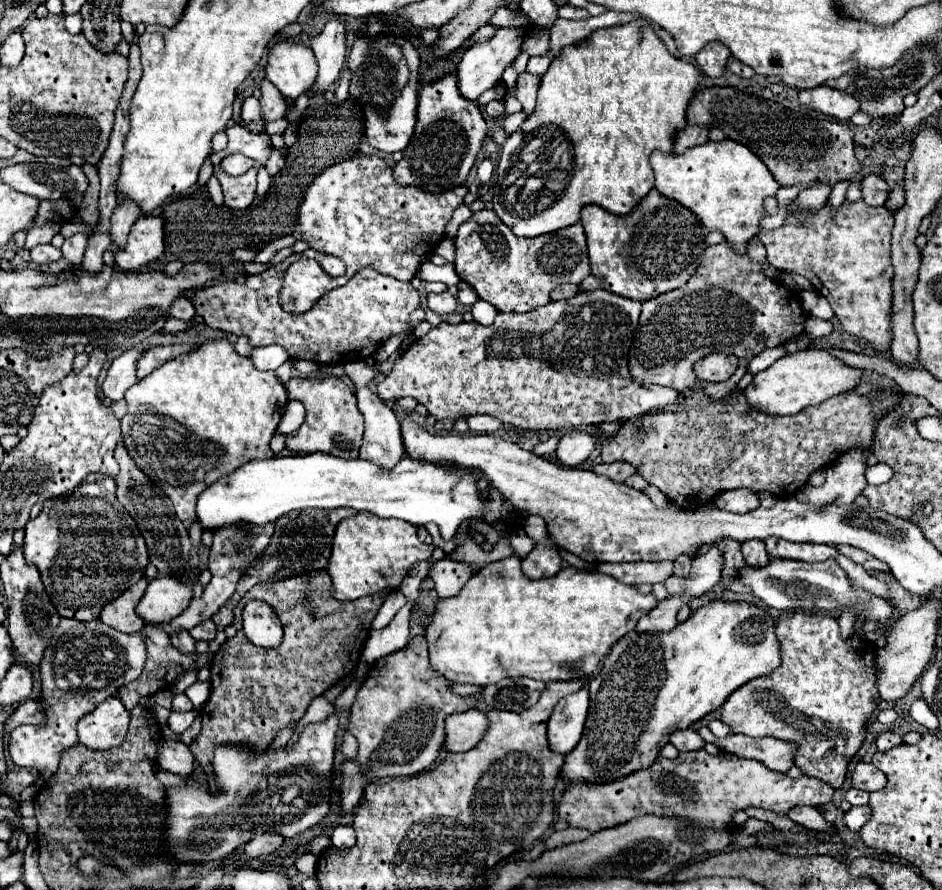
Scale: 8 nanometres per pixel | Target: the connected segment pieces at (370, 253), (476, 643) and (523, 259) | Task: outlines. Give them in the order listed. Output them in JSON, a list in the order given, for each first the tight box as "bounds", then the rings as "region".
[{"bounds":[292,156,466,282],"region":[[[352,156],[330,166],[312,182],[300,206],[300,222],[292,236],[310,242],[322,254],[342,258],[346,264],[346,282],[362,266],[374,266],[388,276],[410,282],[420,268],[422,256],[434,252],[442,240],[452,212],[464,202],[466,194],[466,186],[458,186],[446,194],[428,194],[412,186],[400,188],[392,178],[392,168],[382,158]]]},{"bounds":[426,556,658,686],"region":[[[510,556],[484,566],[472,576],[456,598],[446,598],[436,604],[432,624],[426,628],[432,666],[460,684],[488,686],[492,682],[528,676],[542,682],[568,682],[592,678],[600,660],[628,632],[634,630],[640,616],[654,610],[658,604],[654,594],[642,594],[636,586],[618,582],[598,570],[562,568],[556,576],[530,580],[520,568],[520,558]]]},{"bounds":[454,210,590,312],"region":[[[480,210],[466,220],[454,238],[456,272],[468,282],[478,298],[490,302],[498,312],[530,312],[550,302],[550,290],[558,284],[580,284],[590,274],[586,236],[578,222],[556,234],[540,238],[518,238],[492,210]]]}]

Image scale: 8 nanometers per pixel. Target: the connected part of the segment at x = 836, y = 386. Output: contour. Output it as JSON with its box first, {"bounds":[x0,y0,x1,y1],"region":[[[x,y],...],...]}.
{"bounds":[744,350,862,416],"region":[[[802,350],[784,356],[778,362],[774,362],[770,368],[758,372],[754,376],[754,382],[744,392],[752,408],[768,414],[790,416],[806,406],[816,406],[826,402],[828,398],[854,390],[860,378],[862,378],[862,370],[846,366],[826,350]]]}

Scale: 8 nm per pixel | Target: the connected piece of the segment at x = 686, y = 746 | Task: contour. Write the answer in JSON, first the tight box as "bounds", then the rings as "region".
{"bounds":[670,728,704,752],"region":[[[688,728],[688,730],[678,730],[670,736],[670,742],[680,750],[680,752],[690,752],[690,750],[702,750],[704,748],[704,740],[696,734],[696,730]]]}

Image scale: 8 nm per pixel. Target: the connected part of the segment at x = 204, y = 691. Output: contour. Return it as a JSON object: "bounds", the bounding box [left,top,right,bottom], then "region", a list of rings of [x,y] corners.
{"bounds":[184,680,210,710],"region":[[[196,680],[192,686],[186,688],[184,694],[194,702],[194,706],[196,706],[196,710],[198,710],[198,708],[202,708],[202,704],[208,700],[210,682],[200,682],[200,680]]]}

